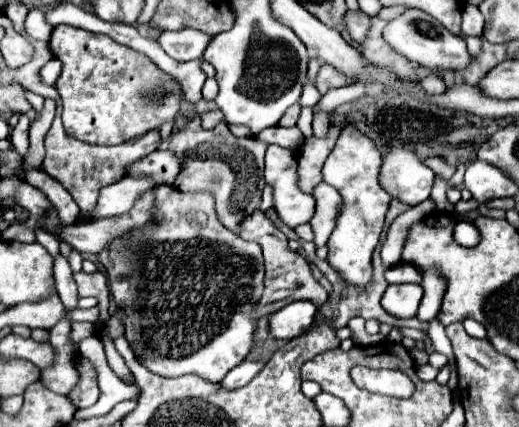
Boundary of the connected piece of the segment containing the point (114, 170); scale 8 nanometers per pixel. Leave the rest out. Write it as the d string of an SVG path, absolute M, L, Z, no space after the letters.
M56 110L54 124L46 134L44 168L52 178L56 178L70 192L70 196L74 198L78 208L82 212L88 212L96 206L98 194L104 186L110 186L110 184L122 180L128 174L128 166L132 166L140 158L148 156L150 152L158 150L160 144L162 144L162 136L160 136L160 128L156 128L156 130L150 130L148 134L136 136L118 146L88 146L86 142L80 142L66 134L62 120L60 120L60 110Z

